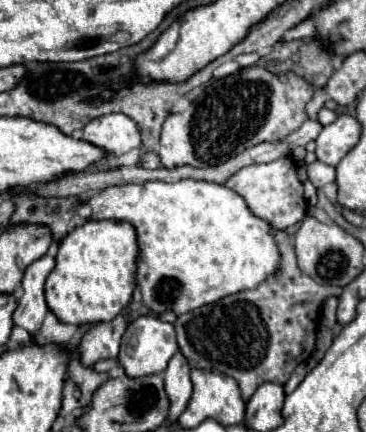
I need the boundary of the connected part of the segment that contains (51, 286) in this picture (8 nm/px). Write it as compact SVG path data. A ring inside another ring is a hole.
M86 221L84 225L72 229L60 243L56 255L56 267L46 279L46 305L62 323L72 325L86 325L86 323L102 323L112 321L132 299L132 291L136 287L134 273L136 273L136 259L138 259L138 243L134 227L126 221Z

